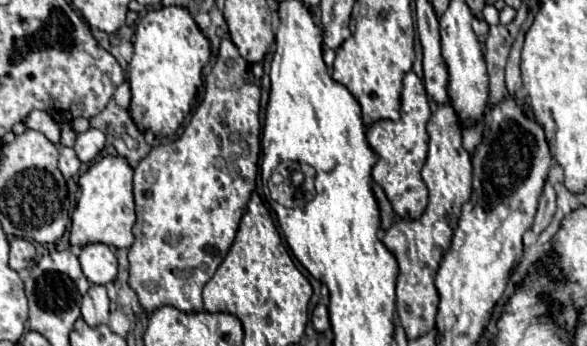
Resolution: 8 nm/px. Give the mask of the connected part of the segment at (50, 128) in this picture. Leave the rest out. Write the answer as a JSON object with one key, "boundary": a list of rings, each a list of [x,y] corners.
{"boundary":[[[32,111],[26,119],[24,119],[24,125],[28,129],[34,129],[34,131],[40,131],[44,133],[52,143],[60,143],[60,127],[58,123],[46,113],[46,111]]]}

